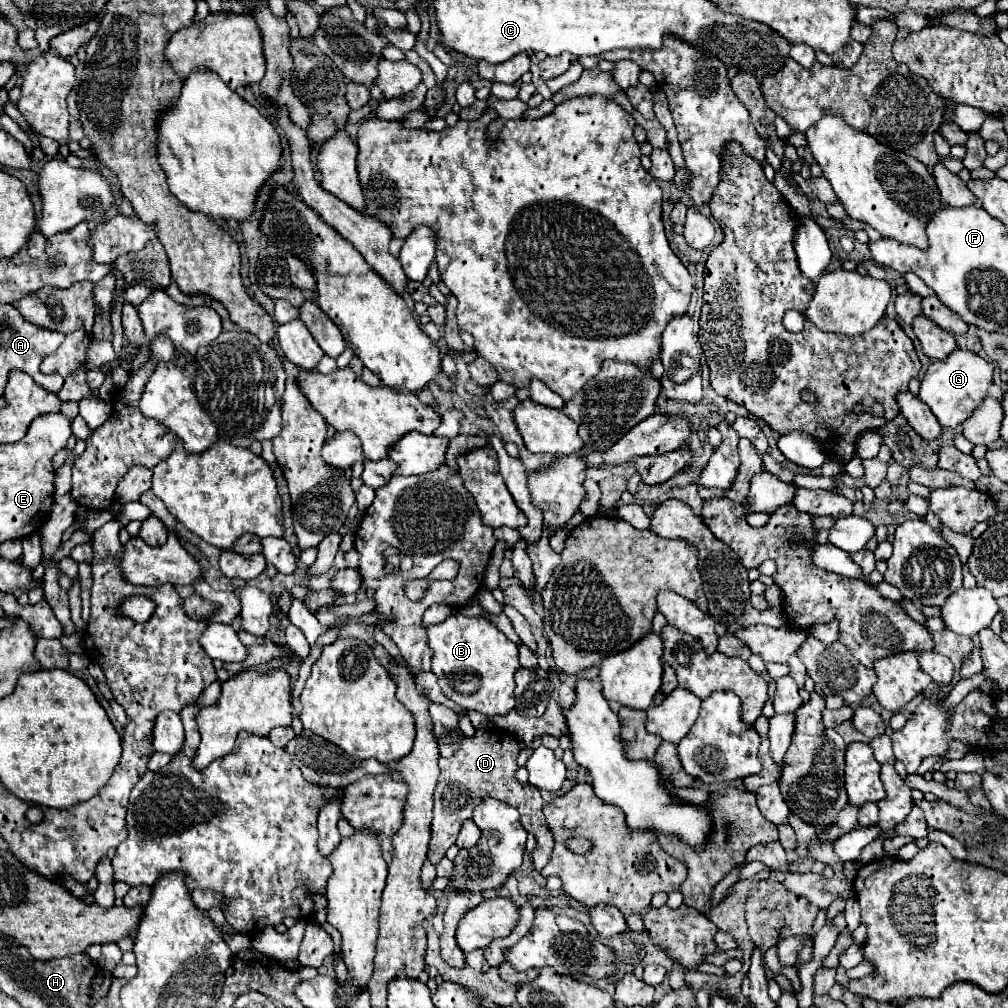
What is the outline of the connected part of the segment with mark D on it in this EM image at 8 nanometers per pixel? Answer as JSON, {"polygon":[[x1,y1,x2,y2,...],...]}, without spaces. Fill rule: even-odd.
{"polygon":[[476,729,474,737,464,737,460,751,456,751,448,759,440,759,440,779,434,791,434,819,432,819,432,839,428,849,428,859,436,865,450,845,454,845,460,825,472,817,472,811,484,797,500,799,520,811,520,821,524,829,536,837,536,851,532,853,534,869,542,871,546,861,554,849,554,837,548,829,548,823,542,815,542,797,540,791,526,783,522,785,514,775,518,769,518,755,520,755,520,739,504,729]]}

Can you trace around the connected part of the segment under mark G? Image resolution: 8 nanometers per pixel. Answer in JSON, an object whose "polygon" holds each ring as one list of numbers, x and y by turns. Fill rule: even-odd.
{"polygon":[[956,349,944,361,932,361,920,387,920,399,932,409,942,427,956,427,964,423,972,411,988,397,988,387,992,385,992,363,968,349]]}

